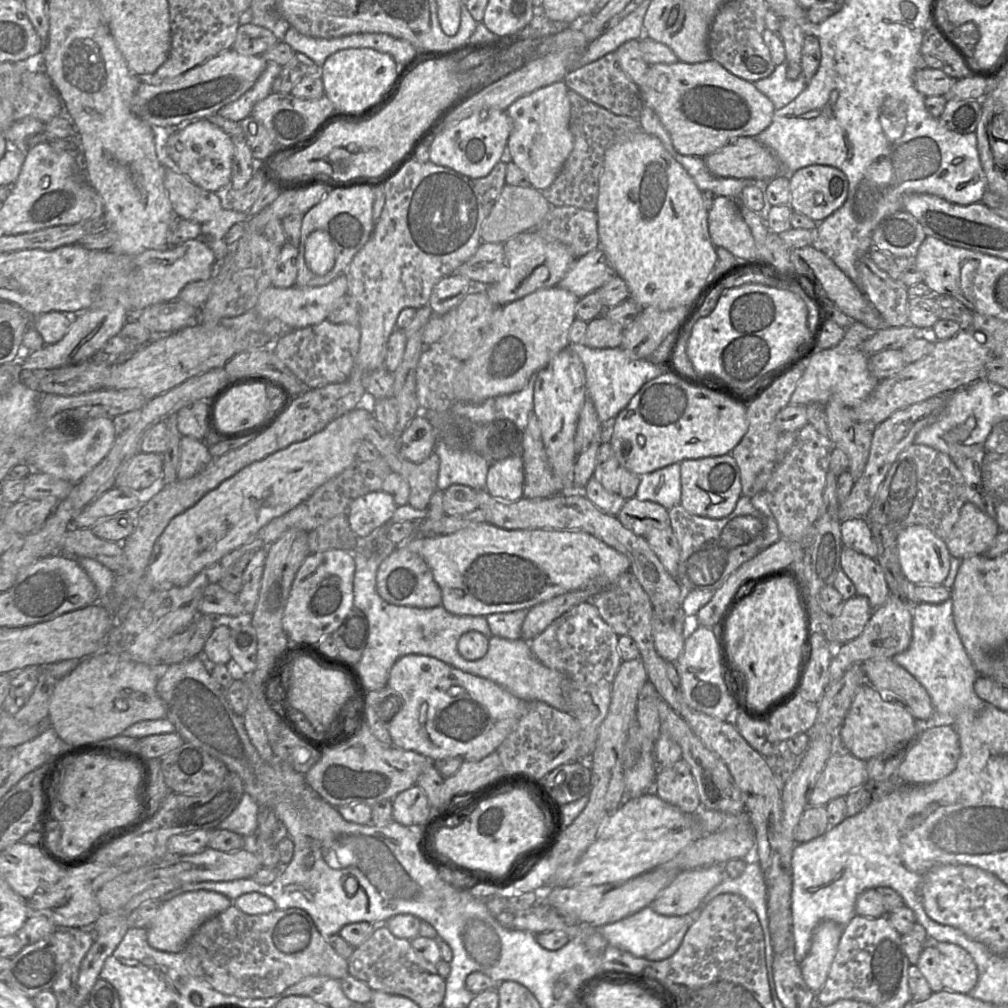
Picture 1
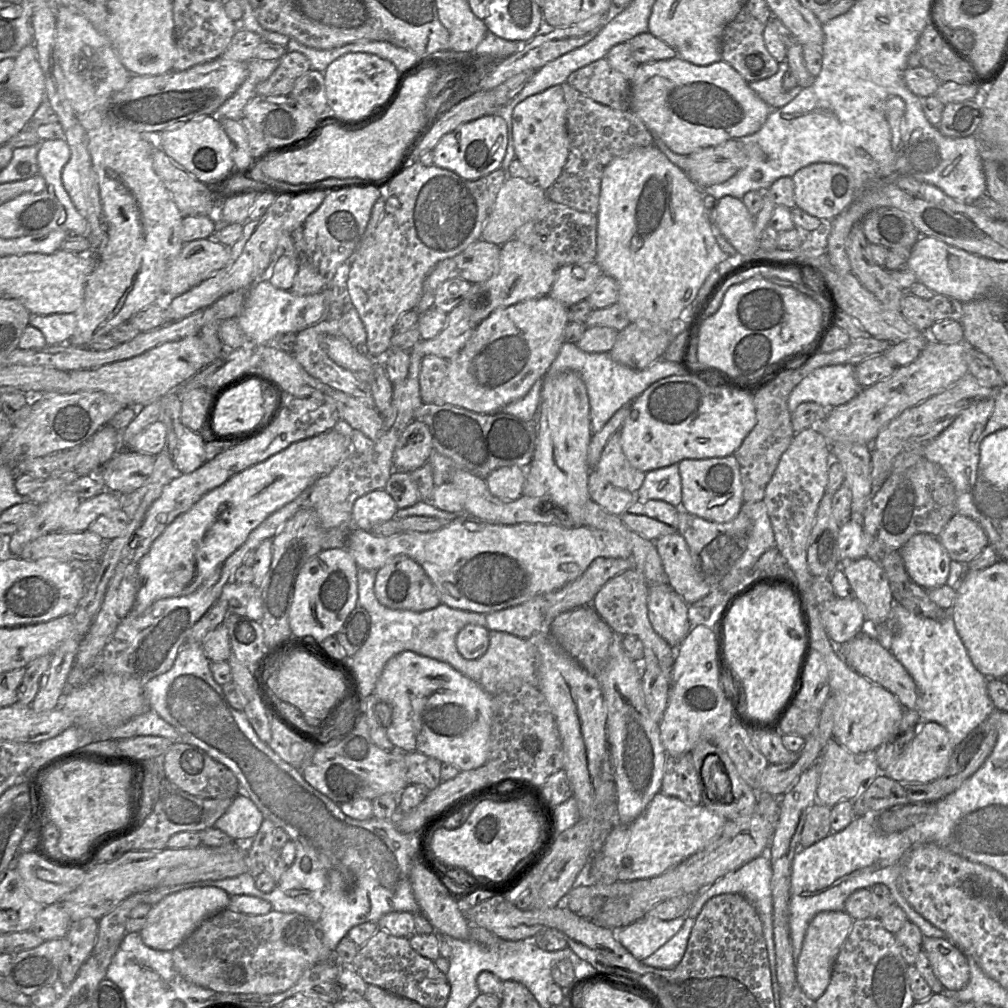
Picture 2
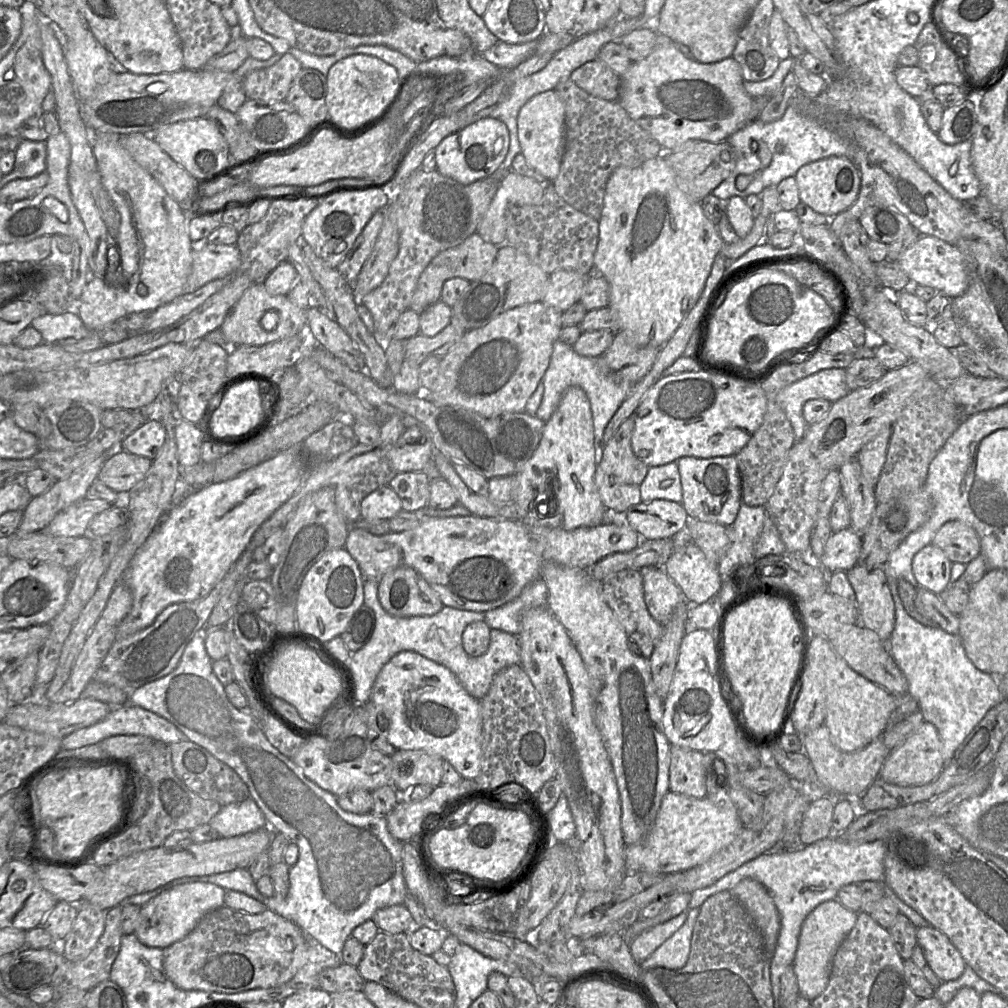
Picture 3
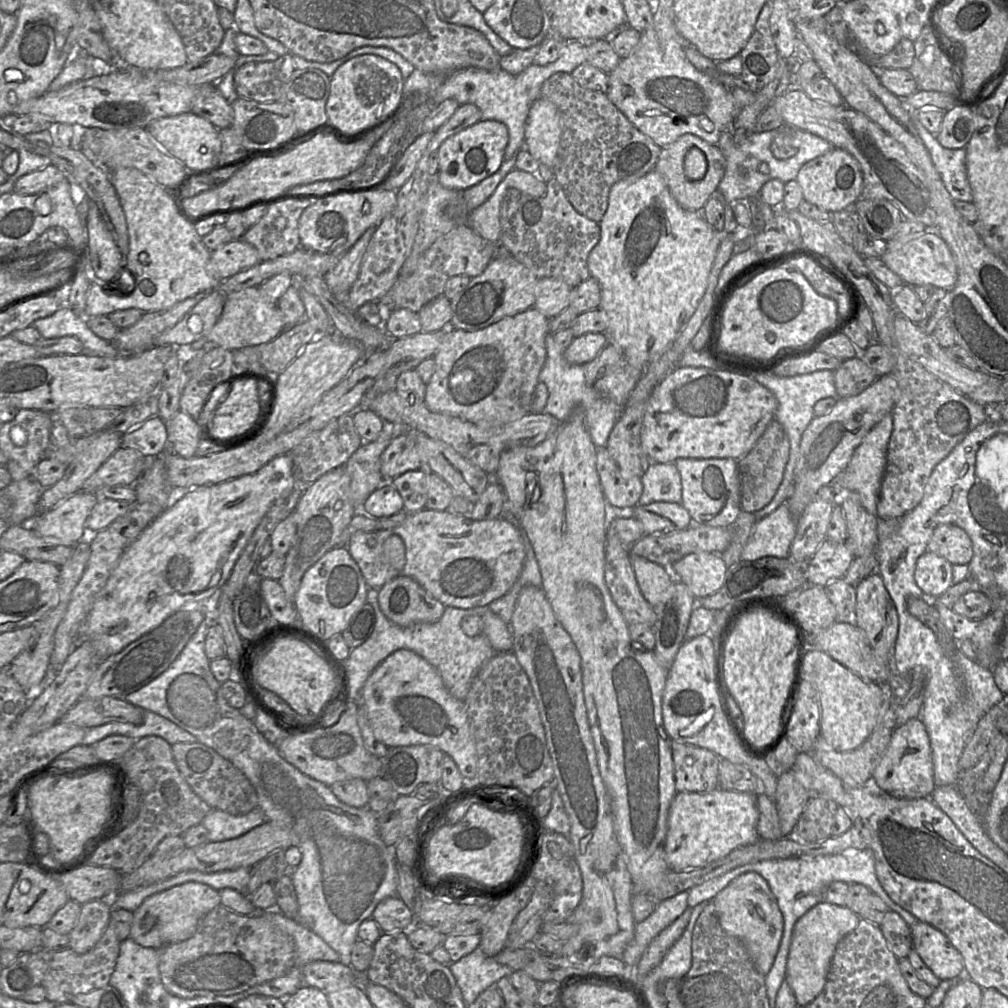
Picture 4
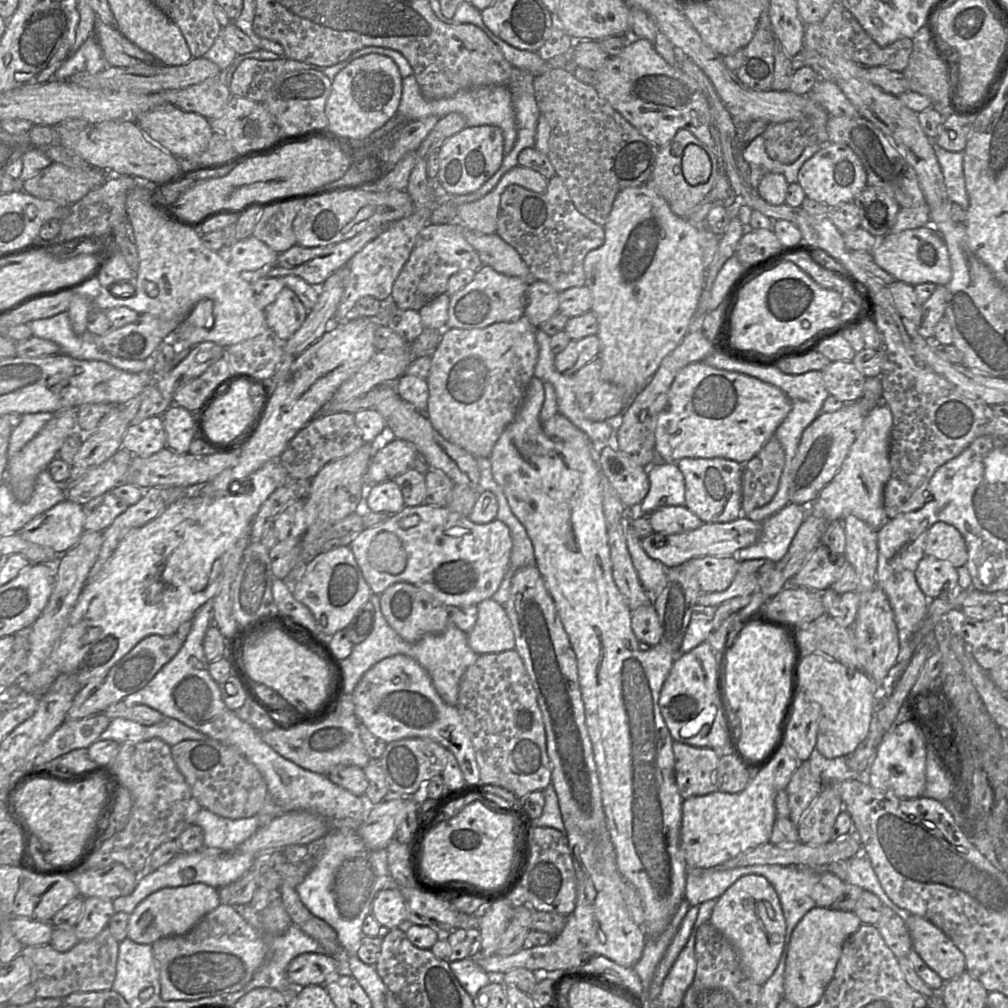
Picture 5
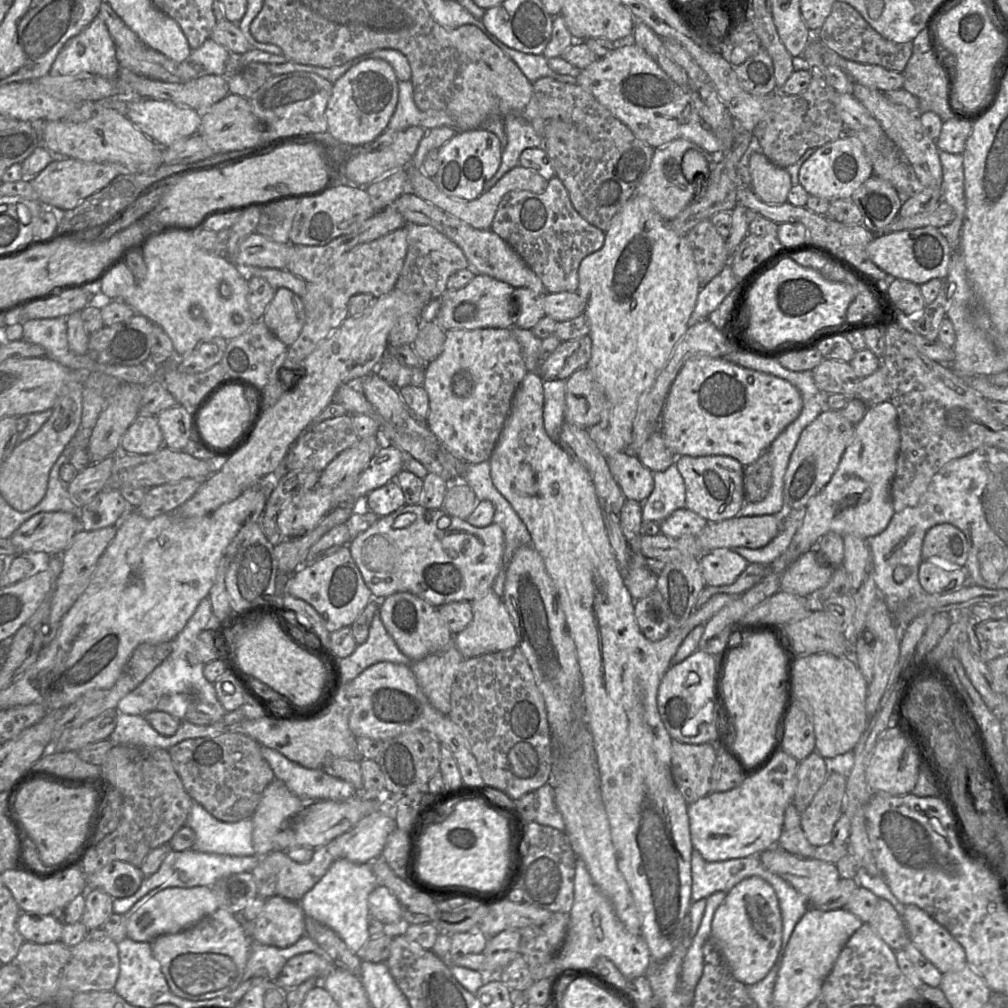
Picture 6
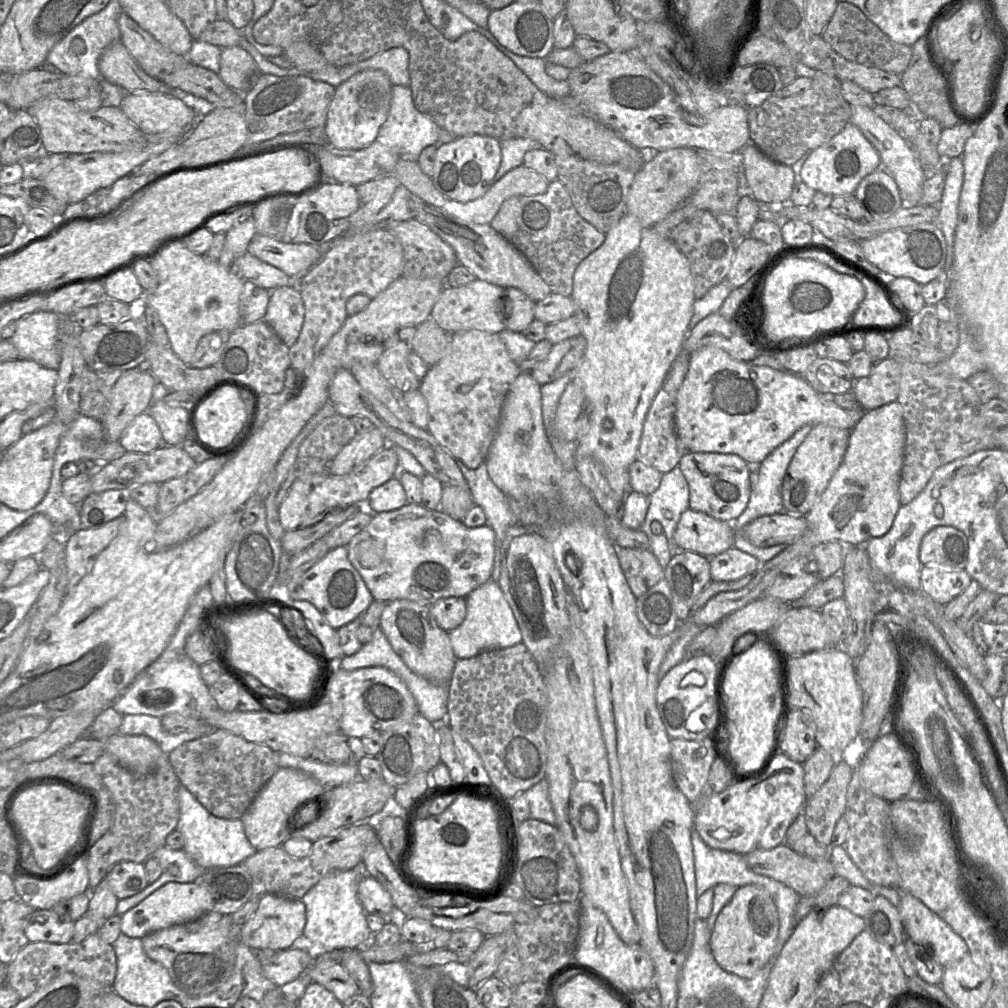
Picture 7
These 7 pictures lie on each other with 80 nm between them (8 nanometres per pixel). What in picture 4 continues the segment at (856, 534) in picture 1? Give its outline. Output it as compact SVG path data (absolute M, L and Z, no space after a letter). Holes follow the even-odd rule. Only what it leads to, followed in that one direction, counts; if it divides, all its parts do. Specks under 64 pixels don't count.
M825 539L807 562L807 584L825 587L833 580L843 578L854 558L855 556L847 545L847 541L838 543Z

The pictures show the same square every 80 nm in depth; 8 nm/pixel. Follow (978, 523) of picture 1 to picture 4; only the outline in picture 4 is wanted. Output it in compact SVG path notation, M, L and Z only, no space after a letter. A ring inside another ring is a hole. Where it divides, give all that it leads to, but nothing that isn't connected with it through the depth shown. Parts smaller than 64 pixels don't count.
M942 524L933 531L927 550L953 564L969 564L973 545L967 532L955 524Z

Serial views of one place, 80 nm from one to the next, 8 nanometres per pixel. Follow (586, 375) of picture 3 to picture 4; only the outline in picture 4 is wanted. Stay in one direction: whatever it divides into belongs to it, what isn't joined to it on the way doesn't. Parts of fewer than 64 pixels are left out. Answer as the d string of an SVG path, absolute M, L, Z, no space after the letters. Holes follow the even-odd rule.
M552 333L546 336L545 343L547 357L538 377L539 381L546 384L548 388L548 399L543 413L552 415L560 422L564 422L568 420L575 406L582 405L586 413L586 426L594 445L597 448L606 447L610 433L621 416L624 407L602 396L586 382L584 365L569 363L564 357L564 350L556 344Z

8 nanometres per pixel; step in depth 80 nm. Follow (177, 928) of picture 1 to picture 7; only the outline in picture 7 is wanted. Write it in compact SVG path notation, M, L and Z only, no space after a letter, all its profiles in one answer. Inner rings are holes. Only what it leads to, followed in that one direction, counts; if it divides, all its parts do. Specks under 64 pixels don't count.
M170 882L122 915L120 929L128 937L142 939L152 932L197 920L212 909L213 899L204 887L194 882Z

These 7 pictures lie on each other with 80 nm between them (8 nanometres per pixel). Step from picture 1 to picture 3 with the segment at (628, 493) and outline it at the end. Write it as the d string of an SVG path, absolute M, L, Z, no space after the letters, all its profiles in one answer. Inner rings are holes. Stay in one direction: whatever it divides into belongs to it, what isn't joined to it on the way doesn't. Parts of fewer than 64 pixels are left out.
M634 414L625 420L611 439L600 447L598 465L621 483L640 486L649 467L639 460L631 447L635 428Z

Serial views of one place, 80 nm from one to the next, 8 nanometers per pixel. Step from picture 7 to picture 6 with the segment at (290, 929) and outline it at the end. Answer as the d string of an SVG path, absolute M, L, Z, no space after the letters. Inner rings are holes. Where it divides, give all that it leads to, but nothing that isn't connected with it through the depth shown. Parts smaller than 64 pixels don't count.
M275 894L266 899L262 912L250 925L250 937L260 944L279 948L289 947L305 934L305 916L299 901Z

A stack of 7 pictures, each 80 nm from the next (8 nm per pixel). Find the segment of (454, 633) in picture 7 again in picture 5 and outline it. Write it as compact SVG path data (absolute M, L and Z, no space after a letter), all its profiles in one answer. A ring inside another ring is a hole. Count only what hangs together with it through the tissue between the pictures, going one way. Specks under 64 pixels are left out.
M492 598L483 600L476 606L478 609L478 618L473 630L467 634L467 641L470 648L478 655L500 653L515 649L514 632L504 606Z

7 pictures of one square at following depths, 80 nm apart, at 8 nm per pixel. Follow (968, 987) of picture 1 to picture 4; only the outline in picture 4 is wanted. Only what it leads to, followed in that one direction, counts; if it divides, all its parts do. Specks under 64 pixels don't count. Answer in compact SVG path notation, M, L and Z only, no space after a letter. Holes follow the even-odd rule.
M917 920L910 931L913 948L937 978L957 980L965 974L963 956L940 930Z

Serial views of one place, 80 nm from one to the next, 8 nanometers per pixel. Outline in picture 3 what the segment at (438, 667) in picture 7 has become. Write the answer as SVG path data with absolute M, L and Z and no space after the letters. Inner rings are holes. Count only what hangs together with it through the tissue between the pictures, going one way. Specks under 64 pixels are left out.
M404 564L378 580L378 599L381 606L396 617L431 616L444 606L428 582Z

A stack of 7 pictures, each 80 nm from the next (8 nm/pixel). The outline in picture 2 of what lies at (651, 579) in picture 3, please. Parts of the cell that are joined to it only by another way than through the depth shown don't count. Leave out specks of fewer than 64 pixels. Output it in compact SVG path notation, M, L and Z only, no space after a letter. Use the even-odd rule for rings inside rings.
M669 584L648 589L648 618L655 632L677 649L690 631L689 605Z

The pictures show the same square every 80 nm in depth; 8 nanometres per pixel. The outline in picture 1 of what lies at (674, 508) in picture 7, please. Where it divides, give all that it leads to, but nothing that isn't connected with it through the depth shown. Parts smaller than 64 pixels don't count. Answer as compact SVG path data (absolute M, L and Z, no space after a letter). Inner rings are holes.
M674 463L640 476L634 496L640 501L651 501L668 511L681 500L680 463Z

